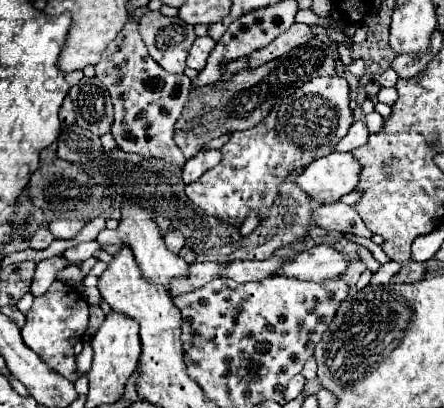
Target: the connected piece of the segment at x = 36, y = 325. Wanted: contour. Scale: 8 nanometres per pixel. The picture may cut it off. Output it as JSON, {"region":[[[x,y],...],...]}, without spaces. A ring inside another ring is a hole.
{"region":[[[55,280],[43,296],[33,300],[33,306],[27,312],[27,322],[21,328],[21,336],[23,336],[23,342],[33,352],[37,352],[37,356],[45,364],[49,364],[55,372],[59,372],[67,380],[75,382],[81,374],[75,364],[73,346],[83,338],[87,326],[89,326],[89,304],[71,286]]]}

